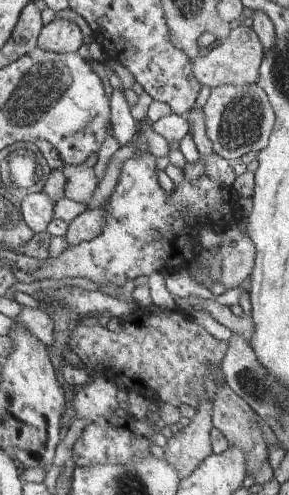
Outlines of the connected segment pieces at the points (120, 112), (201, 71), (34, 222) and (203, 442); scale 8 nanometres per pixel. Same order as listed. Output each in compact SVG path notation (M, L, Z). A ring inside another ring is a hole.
M114 90L110 100L110 122L112 135L120 146L129 145L129 141L137 134L137 122L132 117L130 106L124 97L123 90Z
M241 23L232 25L230 36L224 39L222 44L214 50L204 53L193 60L193 74L200 85L208 86L211 89L218 86L234 84L256 84L260 76L260 66L264 58L265 50L252 28L247 28Z
M31 193L16 201L21 217L33 233L47 231L50 220L54 219L54 206L56 206L56 202L50 196L43 193Z
M210 400L194 407L194 416L185 427L177 426L172 442L171 460L180 479L190 476L206 456L213 454L210 430L212 430L211 411L213 404Z

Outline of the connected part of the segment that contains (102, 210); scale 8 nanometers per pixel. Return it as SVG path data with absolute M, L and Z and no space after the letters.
M106 203L98 208L86 208L76 219L72 220L69 230L64 236L68 245L78 245L80 242L94 240L102 230L104 216L106 214Z

